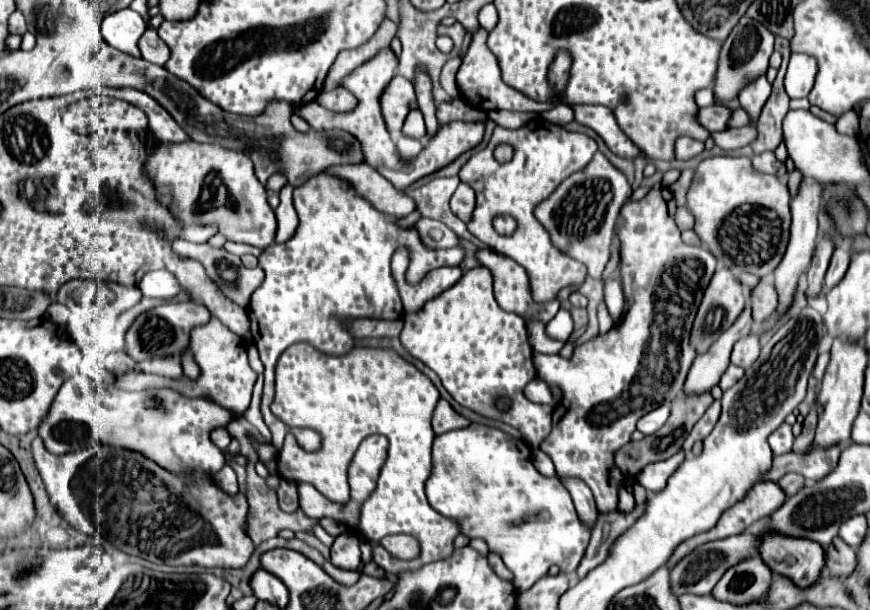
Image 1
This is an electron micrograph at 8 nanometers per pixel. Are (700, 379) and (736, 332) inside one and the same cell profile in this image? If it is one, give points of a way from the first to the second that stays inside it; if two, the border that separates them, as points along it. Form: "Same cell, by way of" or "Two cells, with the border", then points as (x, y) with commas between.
Same cell, by way of (721, 355)

